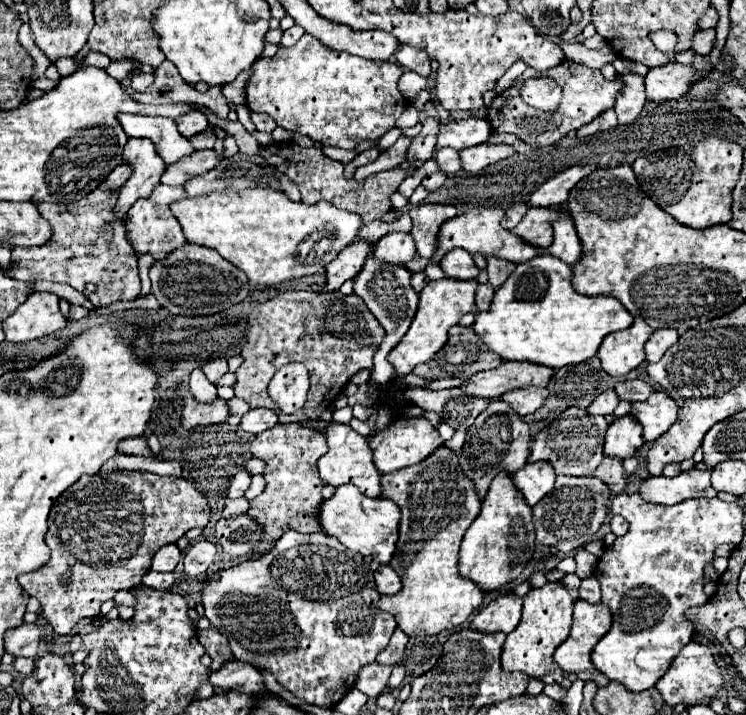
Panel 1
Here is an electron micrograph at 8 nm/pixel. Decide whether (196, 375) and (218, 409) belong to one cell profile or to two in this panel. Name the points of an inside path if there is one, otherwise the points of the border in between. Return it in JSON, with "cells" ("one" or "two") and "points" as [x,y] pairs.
{"cells":"two","points":[[187,390],[191,391],[199,402],[211,403],[212,399],[217,399],[218,397]]}

